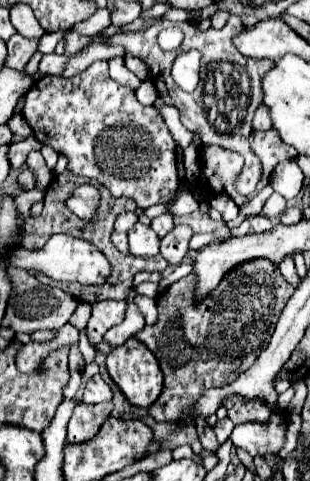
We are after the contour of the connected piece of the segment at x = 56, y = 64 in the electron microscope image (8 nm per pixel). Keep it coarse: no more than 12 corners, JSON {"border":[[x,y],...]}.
{"border":[[50,53],[40,59],[38,71],[58,75],[68,57]]}

